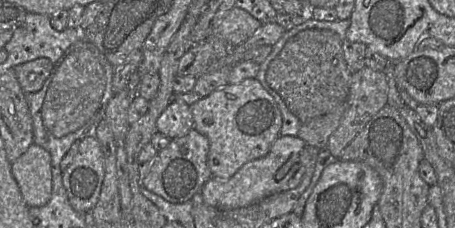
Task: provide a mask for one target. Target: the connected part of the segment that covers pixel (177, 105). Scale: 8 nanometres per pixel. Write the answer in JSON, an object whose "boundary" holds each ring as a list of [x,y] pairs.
{"boundary":[[[172,99],[157,119],[157,131],[170,139],[182,137],[193,128],[190,106]]]}

